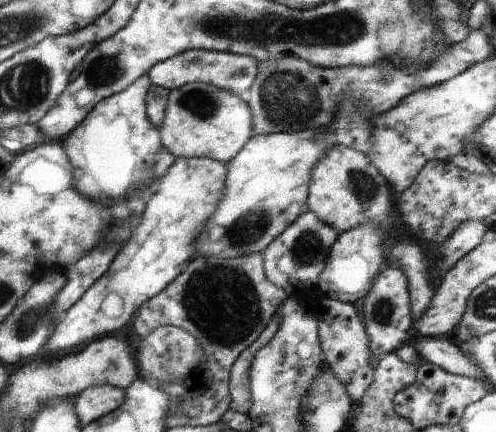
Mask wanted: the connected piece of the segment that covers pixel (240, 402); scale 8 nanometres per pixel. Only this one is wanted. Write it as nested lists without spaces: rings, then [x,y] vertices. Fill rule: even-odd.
[[[276,313],[270,319],[270,323],[262,331],[260,337],[250,347],[246,347],[232,364],[229,379],[230,395],[232,398],[229,409],[232,409],[232,411],[237,411],[241,414],[247,414],[250,411],[250,365],[252,365],[256,353],[274,337],[278,325],[280,325],[280,317]]]

